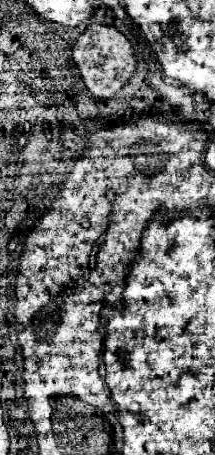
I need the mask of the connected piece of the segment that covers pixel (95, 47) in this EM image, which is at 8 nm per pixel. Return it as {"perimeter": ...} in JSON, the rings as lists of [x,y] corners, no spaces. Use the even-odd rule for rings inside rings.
{"perimeter":[[[92,24],[74,40],[72,60],[76,62],[76,66],[80,70],[80,78],[86,84],[88,92],[102,100],[112,98],[114,92],[118,92],[128,82],[130,74],[136,68],[134,50],[130,46],[128,38],[114,26],[106,26],[106,24]]]}

